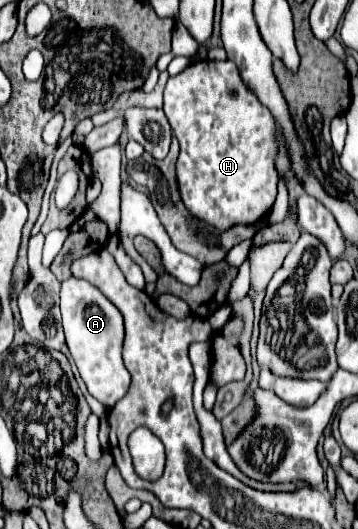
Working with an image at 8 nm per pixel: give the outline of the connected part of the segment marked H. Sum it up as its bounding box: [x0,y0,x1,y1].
[164,60,278,230]

